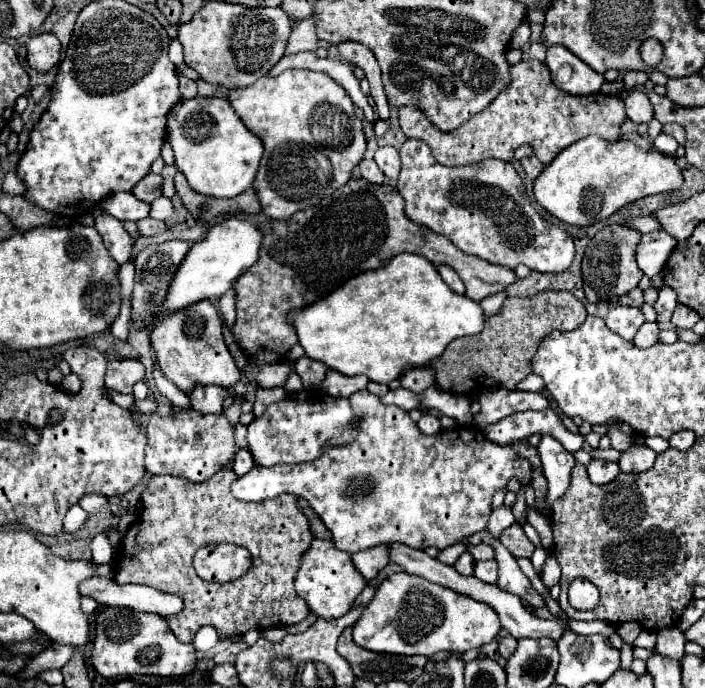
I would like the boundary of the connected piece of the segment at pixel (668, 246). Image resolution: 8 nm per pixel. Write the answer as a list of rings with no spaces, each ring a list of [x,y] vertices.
[[[655,230],[649,234],[641,234],[641,240],[635,248],[635,260],[639,270],[645,276],[655,276],[663,270],[665,260],[669,258],[669,252],[677,246],[677,240],[669,236],[665,230]]]

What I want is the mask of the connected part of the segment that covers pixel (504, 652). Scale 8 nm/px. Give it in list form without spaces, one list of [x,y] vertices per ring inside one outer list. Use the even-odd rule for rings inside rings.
[[[495,636],[497,644],[499,644],[499,654],[503,658],[509,658],[513,654],[513,648],[517,646],[517,640],[513,636]]]

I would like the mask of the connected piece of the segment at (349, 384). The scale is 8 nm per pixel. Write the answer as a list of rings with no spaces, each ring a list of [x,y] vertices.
[[[329,370],[325,374],[325,380],[321,382],[321,390],[327,392],[329,396],[345,396],[347,398],[359,390],[365,390],[367,384],[369,384],[369,378],[365,378],[365,376],[349,378],[349,376],[343,376],[335,370]]]

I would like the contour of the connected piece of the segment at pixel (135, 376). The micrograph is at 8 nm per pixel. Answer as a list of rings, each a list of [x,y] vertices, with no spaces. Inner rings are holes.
[[[113,360],[107,364],[107,372],[105,372],[105,386],[121,392],[121,394],[131,394],[135,382],[143,380],[145,376],[145,368],[139,360]]]

